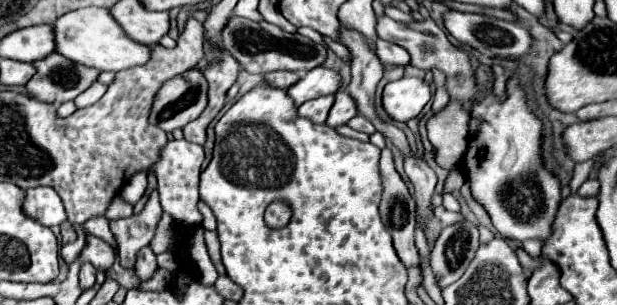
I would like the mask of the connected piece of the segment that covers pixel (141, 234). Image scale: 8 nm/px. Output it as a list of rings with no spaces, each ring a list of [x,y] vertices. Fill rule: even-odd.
[[[153,191],[147,205],[143,207],[139,215],[111,221],[111,231],[117,242],[117,251],[119,251],[118,257],[124,268],[134,267],[138,251],[149,245],[153,239],[161,215],[163,215],[163,209],[159,203],[159,193]]]

